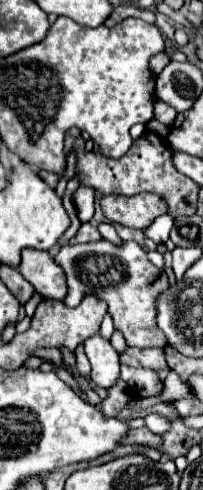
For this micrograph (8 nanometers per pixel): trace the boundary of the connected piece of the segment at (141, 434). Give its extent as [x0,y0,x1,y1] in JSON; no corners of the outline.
[123,426,161,450]

